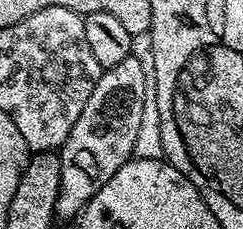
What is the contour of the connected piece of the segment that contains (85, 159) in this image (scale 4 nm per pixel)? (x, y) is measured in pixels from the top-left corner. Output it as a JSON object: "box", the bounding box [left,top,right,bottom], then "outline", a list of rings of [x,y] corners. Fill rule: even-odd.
{"box":[58,55,149,190],"outline":[[[132,55],[121,59],[117,67],[102,70],[96,87],[80,118],[73,124],[68,137],[58,150],[61,163],[61,190],[105,187],[126,161],[132,160],[141,113],[145,108],[145,93],[149,90],[149,69]]]}

